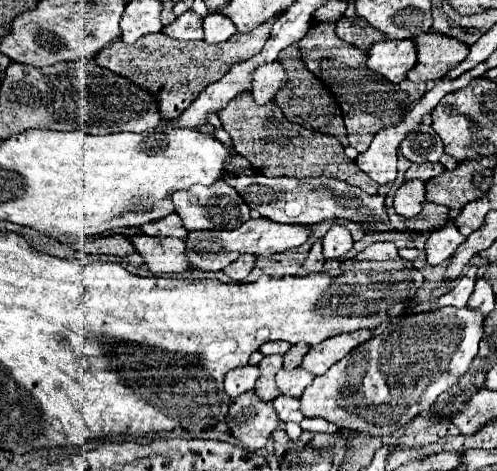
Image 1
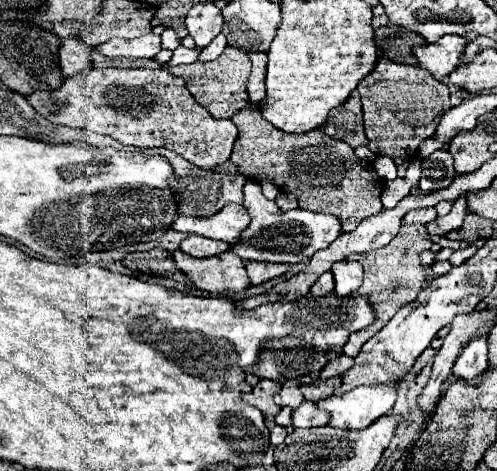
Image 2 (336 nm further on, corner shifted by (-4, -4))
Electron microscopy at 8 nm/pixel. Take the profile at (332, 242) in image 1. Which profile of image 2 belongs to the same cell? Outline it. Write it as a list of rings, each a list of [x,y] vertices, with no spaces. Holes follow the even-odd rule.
[[[340,260],[334,262],[332,268],[334,280],[336,280],[336,294],[340,296],[348,296],[352,292],[358,290],[358,286],[362,284],[362,264],[356,260]]]

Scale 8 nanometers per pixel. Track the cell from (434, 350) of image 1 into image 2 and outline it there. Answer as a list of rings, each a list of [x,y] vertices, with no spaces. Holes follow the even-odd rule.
[[[304,400],[298,410],[292,412],[292,426],[294,428],[314,428],[314,426],[326,426],[330,420],[330,414],[324,408],[318,408],[316,402]]]

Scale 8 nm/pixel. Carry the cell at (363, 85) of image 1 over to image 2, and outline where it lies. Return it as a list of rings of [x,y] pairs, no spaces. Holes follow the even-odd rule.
[[[380,58],[374,72],[360,80],[358,94],[362,100],[368,148],[376,156],[390,156],[396,166],[416,156],[418,144],[434,134],[442,114],[452,108],[450,90],[444,82],[434,80],[418,66],[396,64],[388,58]]]

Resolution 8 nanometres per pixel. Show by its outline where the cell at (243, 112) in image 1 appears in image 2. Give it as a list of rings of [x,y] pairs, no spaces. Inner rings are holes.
[[[256,104],[236,112],[232,122],[238,126],[238,138],[230,160],[236,164],[238,174],[254,182],[272,182],[280,192],[294,194],[302,210],[328,212],[340,218],[344,232],[354,230],[362,220],[382,210],[380,194],[384,180],[346,142],[330,138],[320,130],[304,134],[282,132],[264,120]]]

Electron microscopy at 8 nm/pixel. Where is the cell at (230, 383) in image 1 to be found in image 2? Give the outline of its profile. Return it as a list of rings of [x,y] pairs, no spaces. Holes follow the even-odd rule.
[[[260,380],[250,392],[242,392],[242,400],[254,408],[258,408],[264,416],[276,416],[280,412],[280,406],[274,404],[274,394],[280,390],[280,382],[276,380]]]

